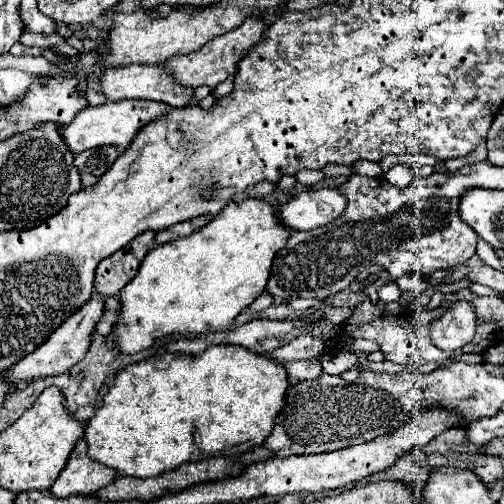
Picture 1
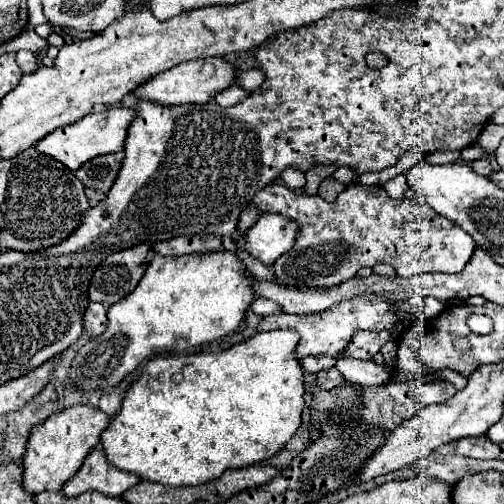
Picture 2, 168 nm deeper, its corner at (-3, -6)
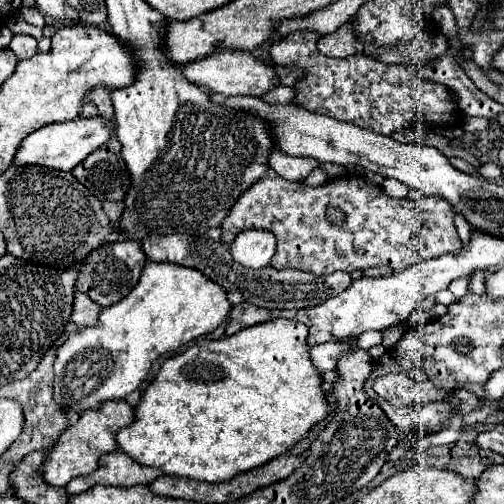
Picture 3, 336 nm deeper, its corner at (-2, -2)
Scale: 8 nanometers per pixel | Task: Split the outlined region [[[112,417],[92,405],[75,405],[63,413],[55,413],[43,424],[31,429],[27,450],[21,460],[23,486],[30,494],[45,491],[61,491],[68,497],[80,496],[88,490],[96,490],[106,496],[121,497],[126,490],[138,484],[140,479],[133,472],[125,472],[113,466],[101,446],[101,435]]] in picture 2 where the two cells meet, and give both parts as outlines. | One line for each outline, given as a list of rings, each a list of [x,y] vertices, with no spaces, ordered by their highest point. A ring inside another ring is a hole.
[[[75,405],[63,413],[53,414],[43,424],[31,429],[27,450],[21,460],[26,491],[35,495],[45,491],[61,491],[64,484],[78,473],[91,450],[101,443],[101,435],[108,429],[110,421],[112,417],[98,407]]]
[[[99,444],[84,459],[78,473],[64,484],[61,492],[68,497],[75,497],[88,490],[96,490],[106,496],[121,497],[141,480],[137,474],[113,466],[107,459],[104,447]]]

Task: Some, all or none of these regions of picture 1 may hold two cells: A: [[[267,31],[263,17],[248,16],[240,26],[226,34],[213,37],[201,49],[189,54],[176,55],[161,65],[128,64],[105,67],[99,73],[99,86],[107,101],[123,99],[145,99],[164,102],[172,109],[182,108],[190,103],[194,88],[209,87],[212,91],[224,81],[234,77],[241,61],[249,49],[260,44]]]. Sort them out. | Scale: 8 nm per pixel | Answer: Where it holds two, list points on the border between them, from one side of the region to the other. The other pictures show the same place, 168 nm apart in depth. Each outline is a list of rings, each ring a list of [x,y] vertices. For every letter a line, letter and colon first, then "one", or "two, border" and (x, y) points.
A: two, border (159, 66), (165, 68), (179, 83), (192, 89)

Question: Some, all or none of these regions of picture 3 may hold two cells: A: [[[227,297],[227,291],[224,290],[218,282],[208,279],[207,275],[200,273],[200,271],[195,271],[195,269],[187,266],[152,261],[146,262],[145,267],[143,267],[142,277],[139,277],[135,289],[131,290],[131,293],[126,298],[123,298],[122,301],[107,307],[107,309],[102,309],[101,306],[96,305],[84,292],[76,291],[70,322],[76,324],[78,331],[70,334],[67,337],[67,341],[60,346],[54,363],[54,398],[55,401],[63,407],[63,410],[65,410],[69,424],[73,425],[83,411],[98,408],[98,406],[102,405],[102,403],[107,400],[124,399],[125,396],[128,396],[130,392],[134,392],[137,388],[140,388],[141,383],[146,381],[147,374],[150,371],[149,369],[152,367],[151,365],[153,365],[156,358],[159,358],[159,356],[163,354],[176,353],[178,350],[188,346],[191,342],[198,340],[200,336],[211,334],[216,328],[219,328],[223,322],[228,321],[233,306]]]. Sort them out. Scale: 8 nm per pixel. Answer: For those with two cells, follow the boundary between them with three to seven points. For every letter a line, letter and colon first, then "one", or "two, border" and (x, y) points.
A: two, border (101, 308), (96, 324), (78, 329)

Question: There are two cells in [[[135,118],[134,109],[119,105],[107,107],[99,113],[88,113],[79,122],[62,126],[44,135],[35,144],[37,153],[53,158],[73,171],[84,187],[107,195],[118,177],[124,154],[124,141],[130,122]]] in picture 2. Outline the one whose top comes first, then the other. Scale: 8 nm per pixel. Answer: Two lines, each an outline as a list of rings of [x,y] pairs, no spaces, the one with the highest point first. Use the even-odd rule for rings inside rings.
[[[113,105],[107,107],[107,110],[103,112],[88,113],[79,122],[62,126],[45,134],[44,138],[38,140],[38,143],[35,144],[35,148],[37,153],[44,154],[44,157],[53,158],[53,161],[60,162],[70,171],[76,171],[91,158],[124,151],[126,133],[133,118],[135,118],[134,109]]]
[[[123,151],[96,156],[73,171],[73,174],[84,187],[107,195],[118,177],[123,157]]]

